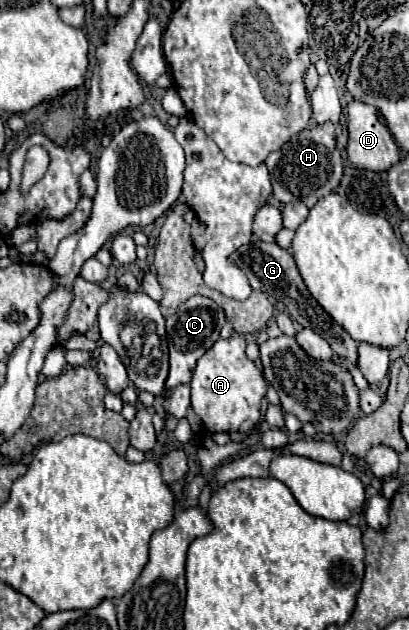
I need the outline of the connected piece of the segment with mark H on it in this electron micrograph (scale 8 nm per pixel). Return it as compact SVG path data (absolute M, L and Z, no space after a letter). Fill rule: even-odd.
M309 125L305 131L293 135L281 149L273 151L265 165L271 173L273 197L279 203L301 201L309 209L325 195L337 191L343 177L343 157L335 143L335 127Z

